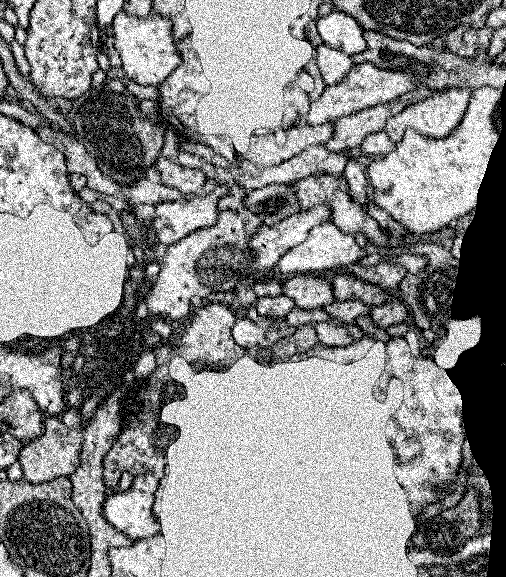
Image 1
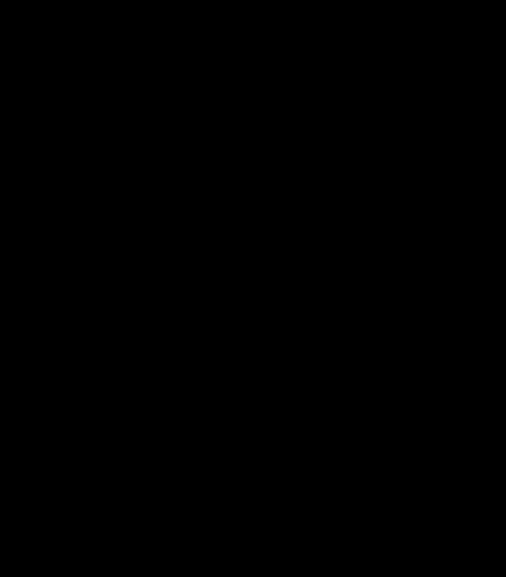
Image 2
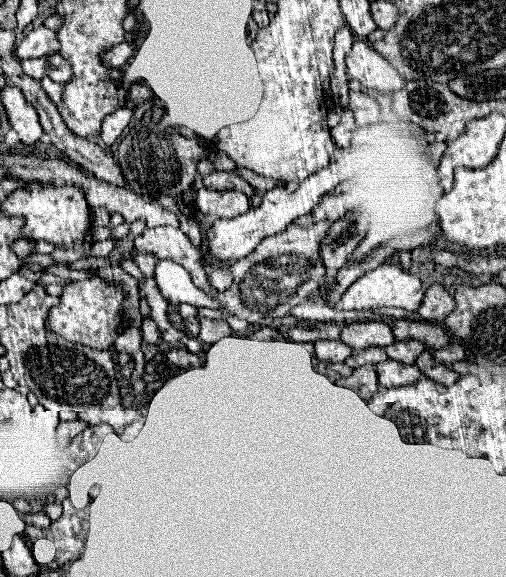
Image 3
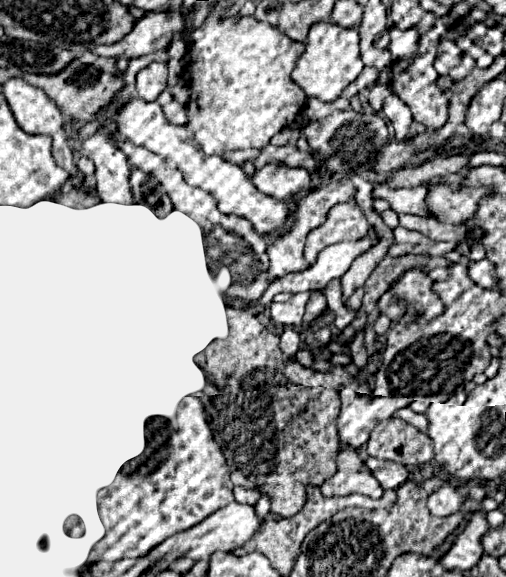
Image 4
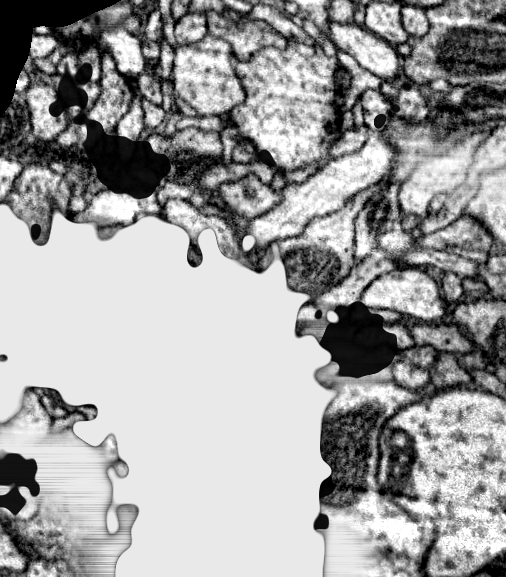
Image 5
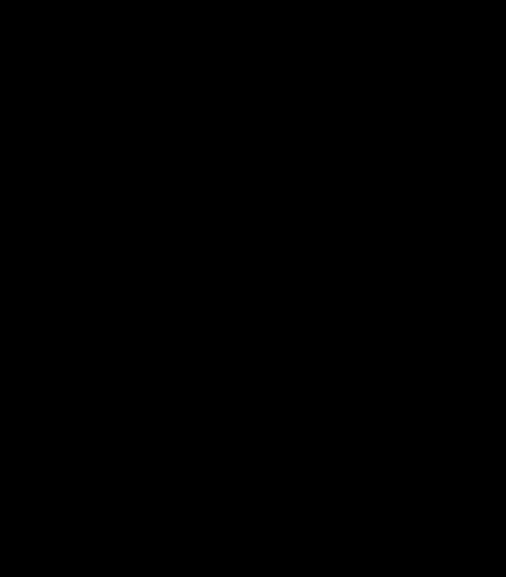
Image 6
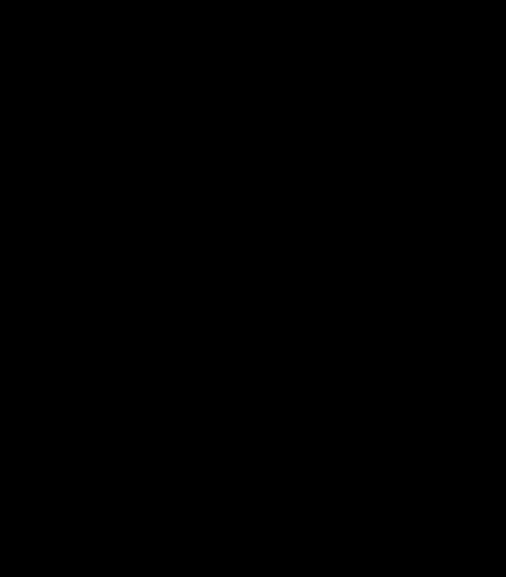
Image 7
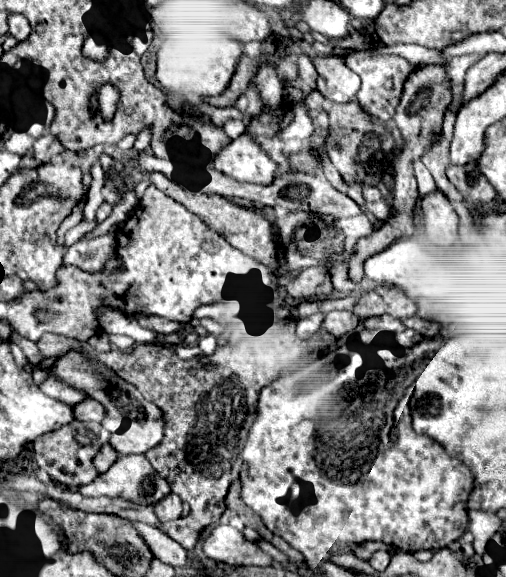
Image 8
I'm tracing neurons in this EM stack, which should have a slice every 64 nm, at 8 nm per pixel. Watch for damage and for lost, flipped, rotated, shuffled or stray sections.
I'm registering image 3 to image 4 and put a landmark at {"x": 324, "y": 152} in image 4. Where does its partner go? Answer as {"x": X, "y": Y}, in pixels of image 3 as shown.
{"x": 184, "y": 170}

